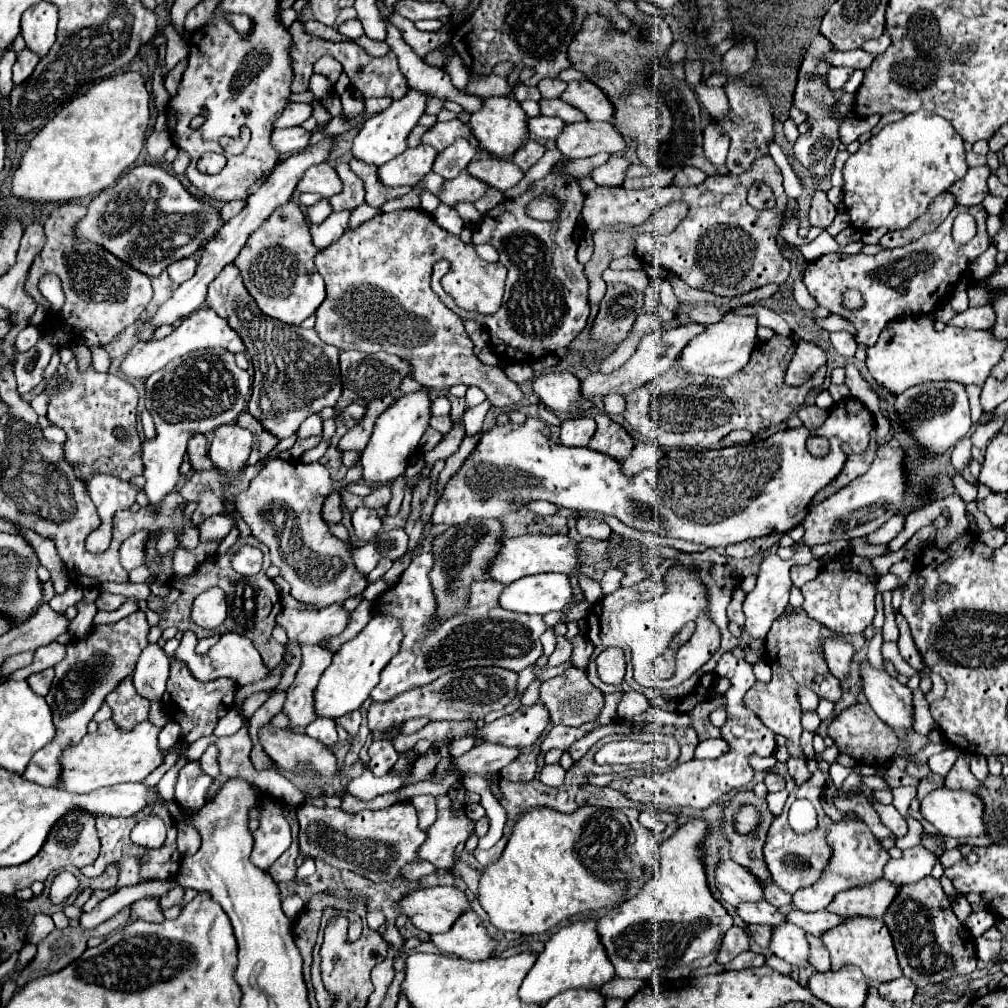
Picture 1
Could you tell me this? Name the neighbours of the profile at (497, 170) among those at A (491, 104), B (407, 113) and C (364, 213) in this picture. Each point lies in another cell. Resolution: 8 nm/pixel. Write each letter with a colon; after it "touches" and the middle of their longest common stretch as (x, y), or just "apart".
A: touches (495, 157)
B: apart
C: apart

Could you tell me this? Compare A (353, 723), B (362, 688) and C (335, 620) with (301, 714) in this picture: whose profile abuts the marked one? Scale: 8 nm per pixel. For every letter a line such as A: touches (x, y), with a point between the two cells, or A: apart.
A: apart
B: touches (317, 683)
C: touches (309, 644)

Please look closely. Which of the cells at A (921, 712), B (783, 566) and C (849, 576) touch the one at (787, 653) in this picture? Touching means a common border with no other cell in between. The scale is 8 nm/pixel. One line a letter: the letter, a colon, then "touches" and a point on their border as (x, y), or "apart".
A: apart
B: touches (774, 621)
C: touches (818, 621)

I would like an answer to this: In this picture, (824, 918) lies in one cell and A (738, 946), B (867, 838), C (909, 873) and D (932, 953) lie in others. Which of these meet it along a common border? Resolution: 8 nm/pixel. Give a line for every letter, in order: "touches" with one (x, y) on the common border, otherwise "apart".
A: apart
B: touches (805, 911)
C: apart
D: apart

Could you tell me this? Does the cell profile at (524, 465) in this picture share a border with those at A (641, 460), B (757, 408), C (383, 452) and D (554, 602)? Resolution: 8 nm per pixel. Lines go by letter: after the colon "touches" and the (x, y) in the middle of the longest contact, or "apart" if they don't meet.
A: touches (643, 469)
B: touches (692, 449)
C: apart
D: apart

